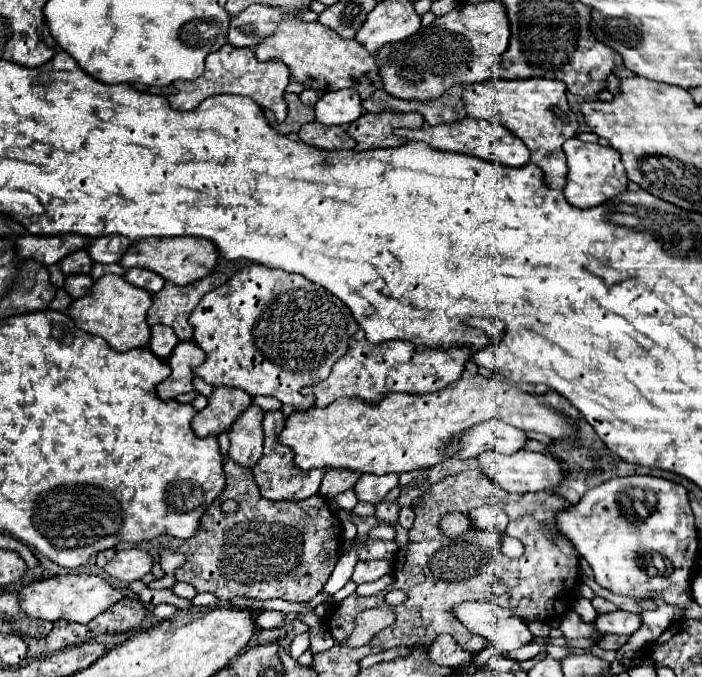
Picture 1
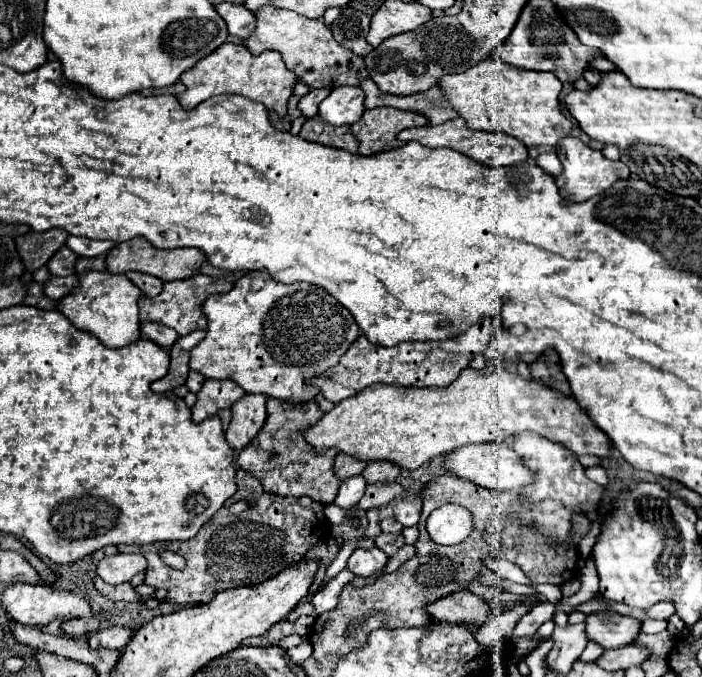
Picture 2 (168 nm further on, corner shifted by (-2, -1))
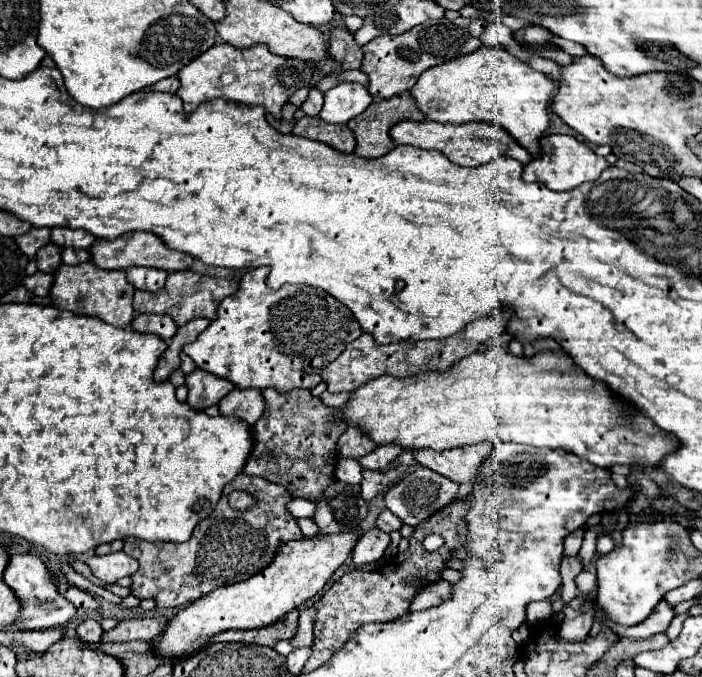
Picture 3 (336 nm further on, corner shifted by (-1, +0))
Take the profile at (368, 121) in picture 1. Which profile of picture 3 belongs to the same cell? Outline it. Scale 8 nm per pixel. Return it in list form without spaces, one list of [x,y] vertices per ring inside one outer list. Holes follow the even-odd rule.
[[[409,92],[399,94],[391,100],[383,100],[377,106],[369,106],[361,116],[353,118],[347,124],[357,140],[355,154],[361,158],[379,158],[393,150],[395,142],[391,140],[389,130],[403,120],[425,120],[425,114],[417,108]]]

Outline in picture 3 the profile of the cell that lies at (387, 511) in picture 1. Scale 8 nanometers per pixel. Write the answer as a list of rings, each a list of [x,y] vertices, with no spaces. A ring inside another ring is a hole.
[[[383,510],[377,518],[377,528],[383,532],[393,532],[393,530],[399,530],[401,526],[403,526],[403,522],[395,514],[391,514],[389,510]]]

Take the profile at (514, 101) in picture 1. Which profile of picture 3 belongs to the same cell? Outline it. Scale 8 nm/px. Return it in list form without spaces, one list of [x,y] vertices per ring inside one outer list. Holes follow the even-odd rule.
[[[481,46],[469,56],[425,70],[411,88],[417,106],[429,120],[467,124],[493,122],[505,128],[533,158],[541,156],[539,140],[549,130],[549,100],[555,84],[501,46]]]

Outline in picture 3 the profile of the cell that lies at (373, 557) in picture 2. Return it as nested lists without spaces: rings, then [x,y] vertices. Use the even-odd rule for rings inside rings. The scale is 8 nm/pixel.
[[[379,528],[365,532],[353,548],[353,564],[363,566],[363,564],[377,562],[385,554],[387,544],[389,544],[389,534],[381,532]]]

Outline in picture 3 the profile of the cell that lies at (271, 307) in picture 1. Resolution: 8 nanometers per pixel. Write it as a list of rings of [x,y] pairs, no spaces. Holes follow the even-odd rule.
[[[265,266],[247,272],[241,278],[239,290],[219,304],[217,320],[213,320],[195,342],[185,344],[183,352],[197,364],[197,368],[229,380],[237,388],[275,388],[277,392],[291,392],[295,388],[312,390],[322,379],[311,370],[331,364],[349,342],[361,336],[361,326],[349,308],[325,290],[307,284],[283,284],[283,288],[271,290],[265,284],[265,276]]]

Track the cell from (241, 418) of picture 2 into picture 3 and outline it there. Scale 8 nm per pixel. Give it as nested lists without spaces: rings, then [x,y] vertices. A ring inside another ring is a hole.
[[[235,388],[233,392],[229,392],[229,396],[225,396],[225,400],[219,402],[219,410],[221,410],[221,414],[235,416],[235,418],[247,422],[249,426],[253,426],[265,412],[265,400],[261,396],[261,390],[257,390],[257,388],[253,388],[253,390]]]

